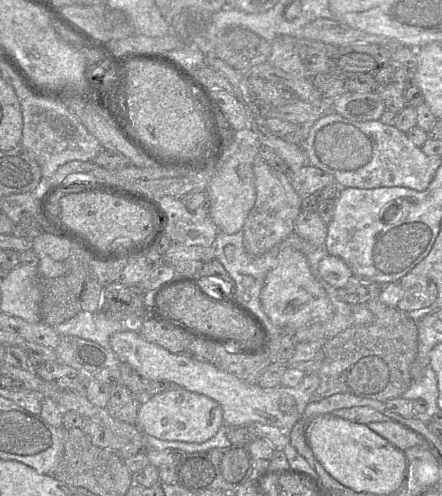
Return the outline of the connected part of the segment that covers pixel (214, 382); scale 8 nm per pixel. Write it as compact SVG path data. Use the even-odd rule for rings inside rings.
M124 330L113 334L110 348L121 363L135 368L142 377L152 381L168 381L190 392L201 394L216 401L222 408L224 425L247 425L261 423L290 432L302 418L320 379L317 373L306 373L295 387L278 385L262 388L249 384L236 376L218 369L209 361L200 361L183 353L171 353L167 349L146 341L137 330Z

